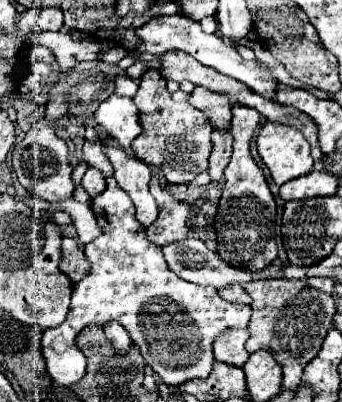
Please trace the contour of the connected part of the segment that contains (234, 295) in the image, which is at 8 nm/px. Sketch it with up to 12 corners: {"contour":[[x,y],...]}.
{"contour":[[222,288],[222,298],[236,304],[250,304],[250,296],[240,288]]}

